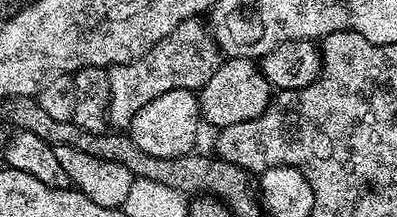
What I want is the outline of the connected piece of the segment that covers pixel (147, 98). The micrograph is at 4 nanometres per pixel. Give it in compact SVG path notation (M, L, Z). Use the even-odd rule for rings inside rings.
M200 17L182 21L182 25L174 29L174 33L162 37L162 41L158 41L158 45L154 45L154 49L150 49L142 57L107 68L110 81L107 122L116 129L131 128L134 113L138 113L142 105L154 101L154 97L162 97L162 93L170 93L170 89L199 92L206 81L214 77L221 62L222 52L209 24Z

